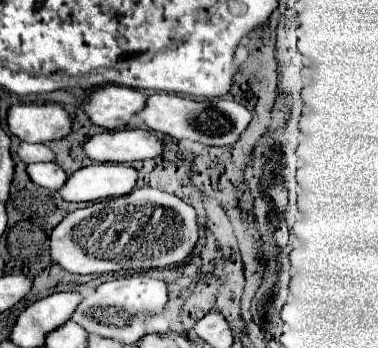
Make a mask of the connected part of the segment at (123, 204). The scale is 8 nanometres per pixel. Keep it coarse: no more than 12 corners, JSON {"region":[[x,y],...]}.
{"region":[[141,187],[51,231],[69,273],[183,263],[195,209]]}

